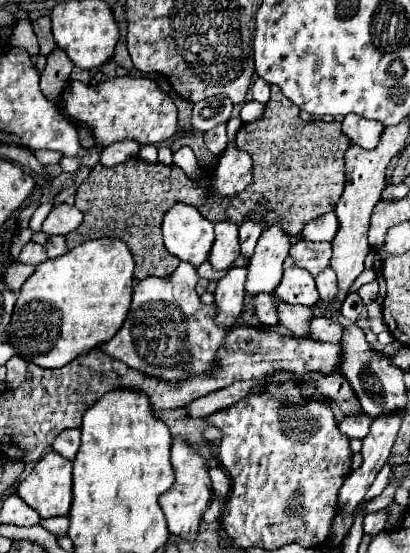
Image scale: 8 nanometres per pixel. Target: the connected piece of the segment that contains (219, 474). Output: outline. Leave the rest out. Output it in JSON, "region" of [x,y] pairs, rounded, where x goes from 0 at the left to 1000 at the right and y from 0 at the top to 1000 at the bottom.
{"region":[[[522,843],[522,846],[512,846],[512,868],[517,868],[522,901],[517,901],[512,919],[498,929],[498,940],[502,944],[527,944],[527,940],[537,940],[537,929],[541,929],[541,922],[551,915],[551,904],[556,904],[561,864],[556,864],[556,857],[537,843]]]}

